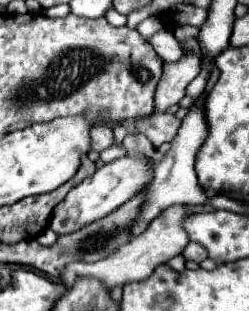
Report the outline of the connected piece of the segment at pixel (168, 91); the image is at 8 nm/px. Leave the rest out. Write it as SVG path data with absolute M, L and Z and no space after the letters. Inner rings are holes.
M185 52L185 58L181 62L163 64L163 76L155 90L155 110L153 114L163 114L167 108L179 104L179 100L185 96L185 90L189 82L199 74L199 56L193 56Z

